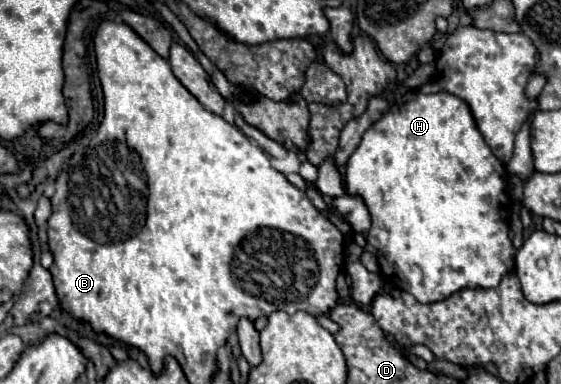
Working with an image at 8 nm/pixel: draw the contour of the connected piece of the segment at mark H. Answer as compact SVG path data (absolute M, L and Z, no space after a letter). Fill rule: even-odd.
M407 91L401 99L393 103L387 113L369 127L369 131L363 135L359 147L353 151L353 155L347 161L345 171L345 191L349 195L357 195L365 201L369 215L371 215L371 229L367 233L367 245L371 245L377 253L381 273L401 291L411 293L419 303L437 303L447 299L449 295L465 289L465 287L497 287L501 283L501 277L513 271L515 263L515 247L509 239L509 213L507 213L507 201L509 195L505 193L505 181L503 181L505 167L503 163L491 153L489 145L485 143L483 135L479 133L475 119L471 115L471 109L465 101L459 97L441 91L441 93L424 94L420 91Z

